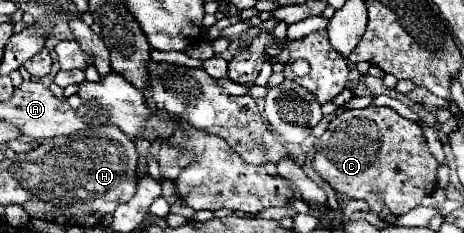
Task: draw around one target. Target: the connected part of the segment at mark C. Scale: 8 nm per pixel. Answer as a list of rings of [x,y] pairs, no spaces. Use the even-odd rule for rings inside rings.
[[[371,105],[367,109],[343,111],[315,141],[315,149],[313,167],[335,191],[353,195],[355,199],[379,191],[395,215],[405,215],[409,209],[421,205],[421,199],[437,187],[437,161],[427,151],[427,143],[423,143],[423,129],[387,107]]]

